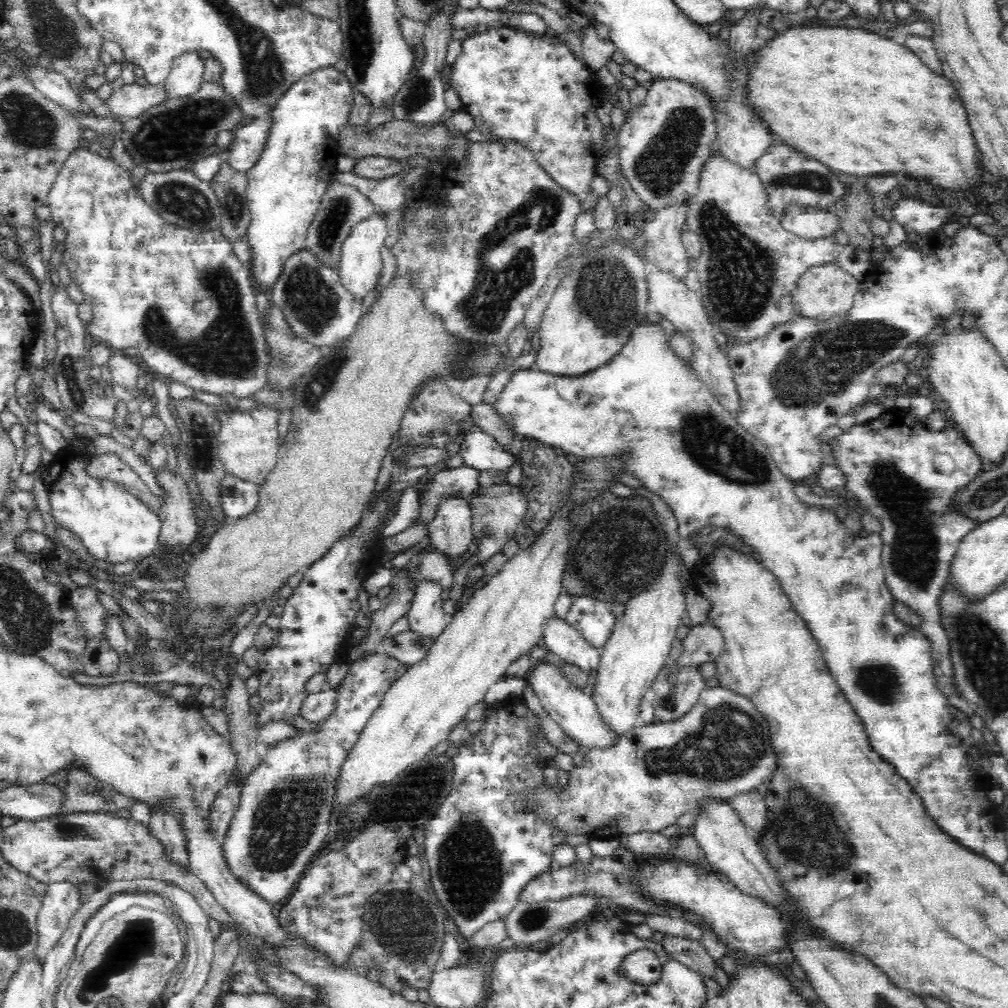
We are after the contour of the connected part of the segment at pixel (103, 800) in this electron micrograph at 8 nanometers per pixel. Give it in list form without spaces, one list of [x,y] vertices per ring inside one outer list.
[[[72,766],[67,782],[64,812],[115,812],[119,808],[131,808],[136,801],[132,795],[120,793],[112,784],[94,777],[85,766]]]

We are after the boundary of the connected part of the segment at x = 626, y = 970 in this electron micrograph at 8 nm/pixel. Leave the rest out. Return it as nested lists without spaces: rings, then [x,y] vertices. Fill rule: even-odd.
[[[648,949],[636,950],[623,960],[623,973],[632,982],[652,983],[660,978],[660,961]]]

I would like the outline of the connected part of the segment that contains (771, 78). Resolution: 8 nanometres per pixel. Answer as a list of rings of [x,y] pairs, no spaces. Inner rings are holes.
[[[794,21],[790,28],[786,28],[782,34],[774,36],[772,40],[764,41],[763,46],[755,46],[751,52],[749,53],[749,57],[747,58],[748,68],[746,68],[744,74],[744,84],[745,86],[742,88],[742,104],[744,104],[745,108],[752,113],[752,117],[756,117],[756,121],[760,121],[760,124],[764,126],[764,129],[770,133],[773,139],[781,140],[781,142],[786,143],[788,146],[792,147],[795,151],[800,153],[804,153],[805,157],[813,158],[818,162],[822,163],[824,166],[829,167],[830,169],[836,169],[840,172],[844,172],[844,174],[853,174],[856,177],[865,178],[866,176],[871,175],[882,175],[886,174],[886,172],[910,172],[912,176],[922,176],[922,178],[928,178],[932,184],[940,184],[940,186],[944,186],[944,188],[958,188],[958,186],[968,186],[968,184],[974,184],[976,180],[978,180],[978,169],[976,169],[977,162],[977,149],[975,148],[975,142],[972,138],[972,133],[970,132],[970,127],[968,126],[968,121],[966,120],[966,113],[964,112],[964,107],[960,105],[960,99],[956,96],[956,91],[952,88],[950,81],[946,79],[944,76],[938,76],[934,74],[922,61],[920,61],[920,57],[918,57],[913,51],[908,49],[906,45],[896,44],[895,41],[889,37],[889,35],[883,32],[871,32],[870,30],[863,29],[858,26],[858,24],[831,24],[831,23],[821,23],[820,21],[810,23],[809,25],[798,25],[798,21]]]

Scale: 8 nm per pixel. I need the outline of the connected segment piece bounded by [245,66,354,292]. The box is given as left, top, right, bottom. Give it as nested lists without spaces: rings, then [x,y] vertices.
[[[326,66],[304,74],[284,90],[270,108],[264,148],[256,164],[245,174],[247,205],[251,214],[248,243],[252,247],[254,276],[264,292],[277,280],[285,260],[304,248],[309,225],[318,210],[326,184],[338,173],[339,132],[346,123],[353,102],[353,88],[348,77],[333,66]]]

